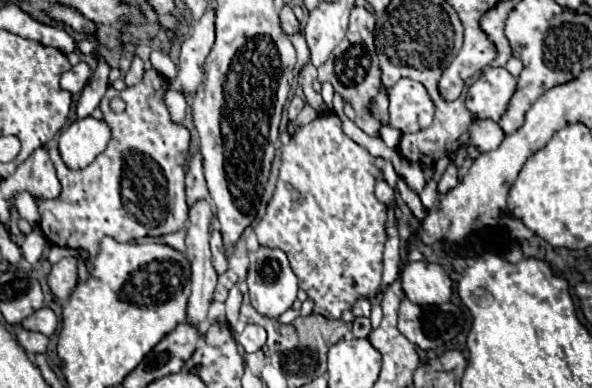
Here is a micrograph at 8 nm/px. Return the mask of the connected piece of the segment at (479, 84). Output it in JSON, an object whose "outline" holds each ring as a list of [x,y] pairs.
{"outline":[[[486,68],[468,88],[468,110],[477,119],[498,120],[516,90],[516,78],[506,68]]]}

